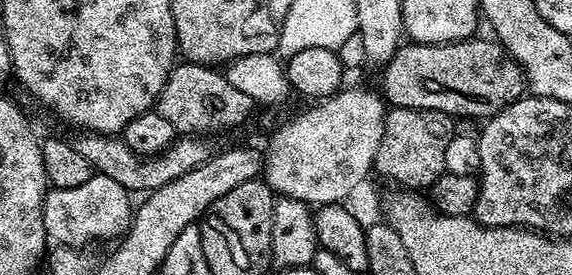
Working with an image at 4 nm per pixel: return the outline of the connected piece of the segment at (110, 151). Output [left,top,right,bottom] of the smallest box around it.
[72,132,215,192]

